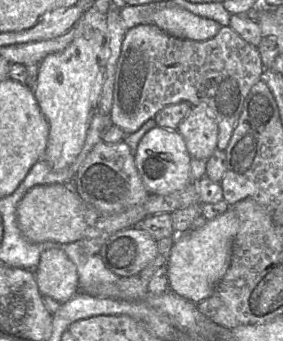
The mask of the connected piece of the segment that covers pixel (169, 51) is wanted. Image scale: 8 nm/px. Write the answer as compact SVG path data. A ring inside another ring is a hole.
M154 24L137 25L126 31L126 35L122 44L121 53L117 61L113 103L110 114L111 122L115 126L122 129L126 134L131 134L139 130L145 122L154 118L159 111L161 111L163 108L169 105L176 104L182 101L187 101L191 103L193 106L205 105L213 113L218 124L219 128L218 149L226 150L230 142L230 139L233 135L233 132L237 126L240 115L242 113L244 101L251 88L261 79L263 70L264 66L262 63L260 53L258 51L258 47L255 47L250 43L248 43L247 41L245 41L230 26L221 26L218 33L210 39L204 41L195 41L173 37Z

